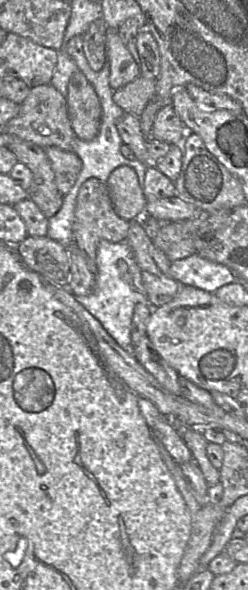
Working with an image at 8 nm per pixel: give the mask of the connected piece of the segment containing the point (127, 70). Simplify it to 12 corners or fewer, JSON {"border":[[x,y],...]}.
{"border":[[107,28],[106,57],[113,90],[140,76],[140,67]]}

